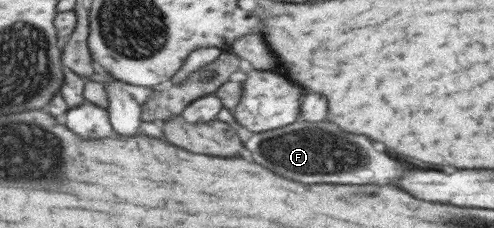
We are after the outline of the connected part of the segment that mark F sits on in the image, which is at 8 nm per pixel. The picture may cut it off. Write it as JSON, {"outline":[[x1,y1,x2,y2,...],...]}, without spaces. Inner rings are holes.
{"outline":[[296,120,290,126,278,130,253,133,243,146,250,151,256,165,268,167,274,175,280,175,298,183,338,183,338,185,386,185,402,177,408,165,390,159,380,143,372,143,366,137,342,133,334,123,306,123]]}

